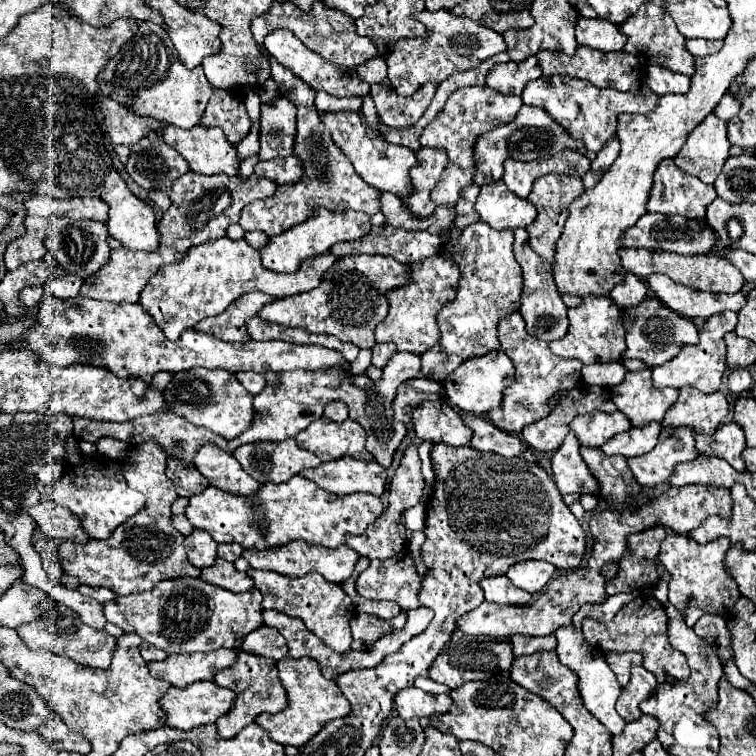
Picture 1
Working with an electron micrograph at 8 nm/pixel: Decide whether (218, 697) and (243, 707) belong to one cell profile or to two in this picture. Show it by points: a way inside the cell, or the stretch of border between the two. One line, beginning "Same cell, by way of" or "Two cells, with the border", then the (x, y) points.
Two cells, with the border (213, 681), (218, 686), (229, 688), (235, 692), (234, 705), (224, 716), (218, 718), (218, 721), (215, 723)

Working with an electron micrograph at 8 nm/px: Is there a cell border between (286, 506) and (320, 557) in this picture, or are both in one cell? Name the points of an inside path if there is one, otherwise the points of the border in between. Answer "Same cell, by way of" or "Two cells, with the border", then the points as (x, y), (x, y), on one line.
Two cells, with the border (243, 549), (270, 549), (271, 547), (283, 546), (288, 542), (299, 539), (309, 542), (311, 545), (325, 546), (326, 548), (333, 549), (347, 545)

